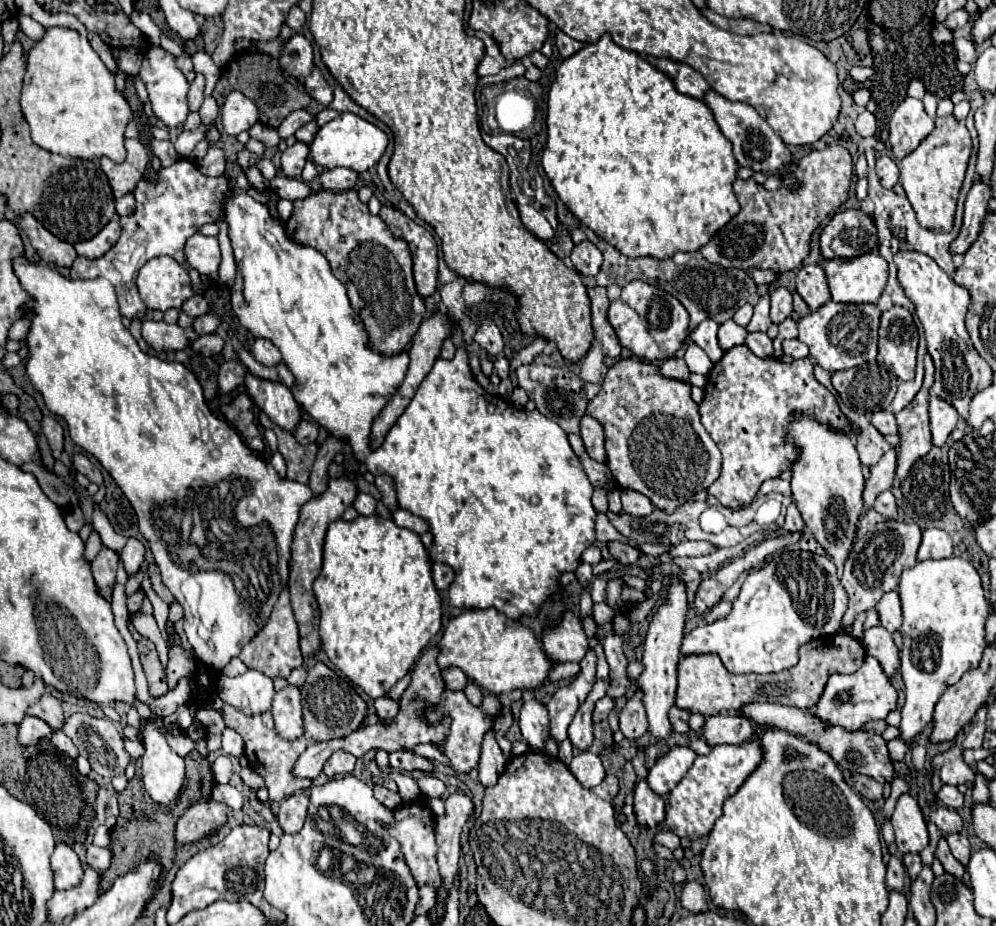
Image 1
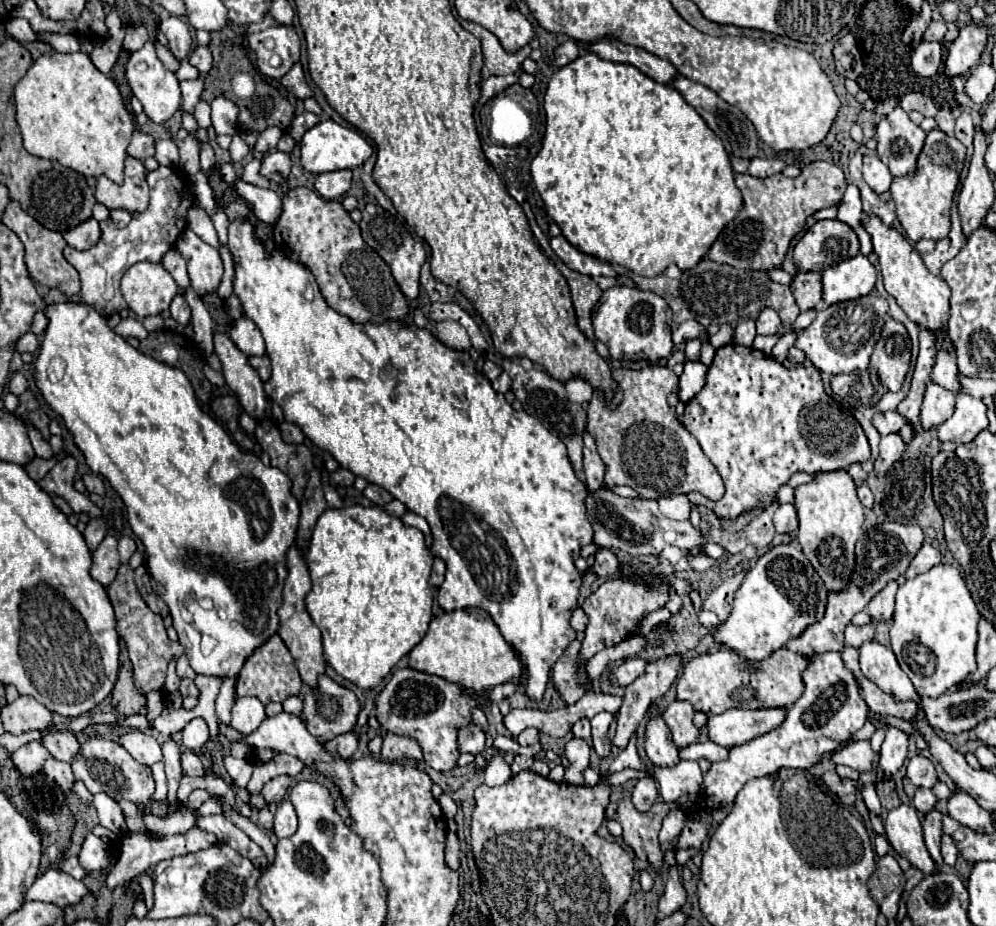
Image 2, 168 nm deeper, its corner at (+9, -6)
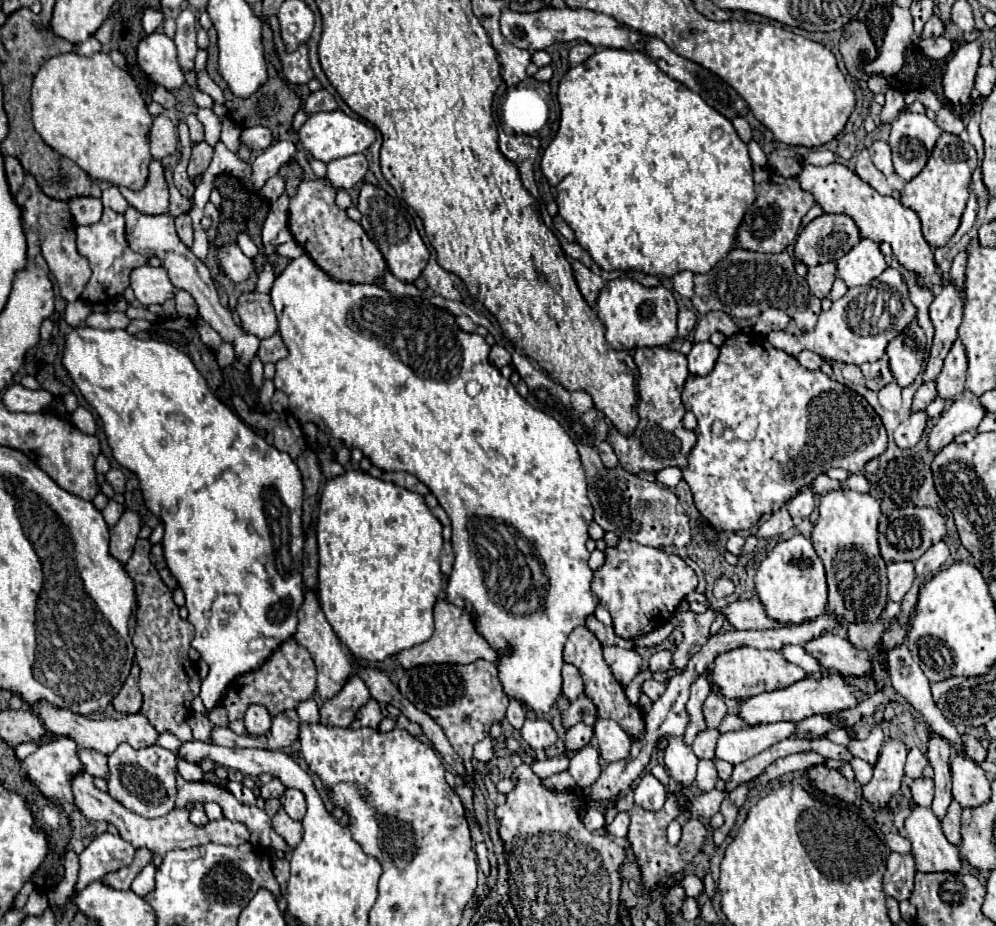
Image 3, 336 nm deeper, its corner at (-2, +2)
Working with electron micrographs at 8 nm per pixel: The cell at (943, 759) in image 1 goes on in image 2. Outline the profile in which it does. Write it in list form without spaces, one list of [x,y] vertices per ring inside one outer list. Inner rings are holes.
[[[917,755],[907,765],[907,777],[917,787],[933,787],[937,779],[935,765],[927,758]]]

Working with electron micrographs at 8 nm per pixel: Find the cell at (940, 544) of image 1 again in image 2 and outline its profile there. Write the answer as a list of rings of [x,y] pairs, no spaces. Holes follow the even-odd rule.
[[[923,543],[923,547],[921,547],[921,549],[917,551],[917,555],[913,557],[913,561],[911,561],[905,577],[907,577],[907,579],[913,579],[913,577],[917,577],[919,573],[925,573],[925,571],[929,571],[933,565],[939,565],[939,563],[941,563],[941,553],[939,553],[935,547],[931,547],[929,543]]]

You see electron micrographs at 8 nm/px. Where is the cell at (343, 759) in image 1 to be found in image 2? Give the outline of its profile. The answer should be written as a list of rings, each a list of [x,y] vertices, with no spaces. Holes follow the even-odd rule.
[[[343,733],[343,735],[327,741],[325,751],[333,753],[339,759],[351,759],[351,755],[357,751],[357,737],[353,733]]]

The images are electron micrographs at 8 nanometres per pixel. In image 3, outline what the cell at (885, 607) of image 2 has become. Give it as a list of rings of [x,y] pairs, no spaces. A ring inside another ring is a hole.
[[[890,563],[888,565],[888,597],[890,601],[902,601],[914,581],[914,563]]]

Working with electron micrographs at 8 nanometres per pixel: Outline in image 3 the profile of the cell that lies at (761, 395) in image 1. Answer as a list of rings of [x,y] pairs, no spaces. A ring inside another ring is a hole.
[[[734,333],[734,335],[730,335],[730,337],[724,341],[724,345],[720,347],[720,357],[716,359],[714,369],[712,369],[708,375],[704,375],[704,377],[690,375],[690,377],[686,379],[686,383],[684,383],[684,391],[682,391],[682,403],[684,403],[684,407],[686,407],[688,411],[692,411],[692,413],[696,415],[696,419],[698,419],[698,429],[696,429],[696,447],[692,447],[692,451],[688,453],[688,467],[684,467],[684,481],[690,485],[690,491],[692,491],[692,497],[694,497],[694,503],[696,503],[698,511],[708,519],[708,523],[710,523],[712,527],[722,529],[722,531],[742,531],[742,529],[750,529],[754,523],[758,523],[758,519],[760,519],[764,513],[776,513],[776,511],[778,511],[782,505],[786,505],[786,503],[788,503],[788,501],[790,501],[790,499],[792,499],[792,497],[794,497],[802,487],[810,487],[810,485],[812,485],[812,481],[814,481],[814,477],[818,477],[820,473],[826,473],[826,471],[828,471],[828,469],[832,469],[832,467],[840,467],[840,469],[846,469],[846,471],[850,471],[850,473],[860,473],[860,471],[864,469],[866,461],[870,461],[870,459],[874,459],[874,457],[880,457],[880,455],[886,451],[886,447],[888,447],[888,437],[886,437],[886,431],[884,431],[884,449],[882,449],[882,421],[880,421],[878,413],[872,409],[872,405],[870,405],[862,395],[858,395],[854,389],[850,389],[850,387],[846,387],[846,385],[842,385],[842,383],[834,381],[832,377],[824,375],[822,371],[808,371],[808,369],[800,367],[800,363],[796,361],[796,357],[792,357],[792,355],[788,355],[788,353],[784,353],[784,351],[780,351],[780,349],[772,347],[764,335],[756,335],[756,333]],[[716,419],[720,419],[720,421],[726,425],[726,429],[724,429],[724,433],[722,433],[720,437],[714,437],[714,435],[712,435],[712,431],[710,431],[710,427],[712,427],[712,423],[714,423]],[[810,427],[820,427],[820,443],[816,443],[816,437],[812,437],[812,433],[810,433],[812,429],[810,429]],[[806,447],[814,447],[814,451],[812,451],[810,455],[800,455]]]

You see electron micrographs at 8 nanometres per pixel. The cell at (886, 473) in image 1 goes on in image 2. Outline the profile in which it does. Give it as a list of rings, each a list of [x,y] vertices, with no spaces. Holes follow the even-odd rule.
[[[897,433],[881,437],[881,453],[873,465],[873,475],[875,477],[885,475],[893,467],[893,463],[901,457],[903,451],[905,451],[905,441]]]

